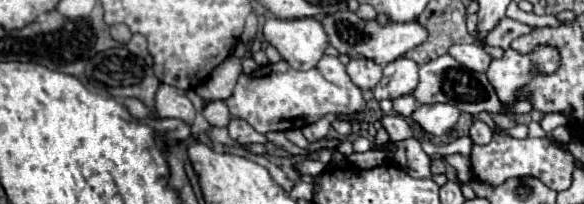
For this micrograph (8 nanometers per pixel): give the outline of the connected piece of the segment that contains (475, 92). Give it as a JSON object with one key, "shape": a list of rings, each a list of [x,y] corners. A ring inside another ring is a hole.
{"shape":[[[449,54],[439,56],[419,68],[419,84],[413,90],[413,98],[419,104],[435,104],[435,102],[453,104],[459,112],[469,112],[469,114],[477,114],[477,112],[491,112],[491,114],[499,112],[501,114],[503,112],[503,106],[497,100],[495,88],[489,84],[487,76],[465,68],[463,64],[453,60]]]}

